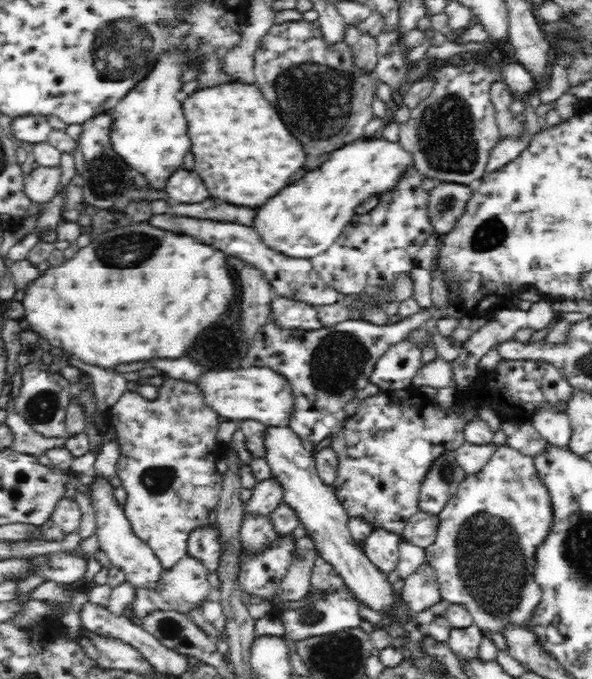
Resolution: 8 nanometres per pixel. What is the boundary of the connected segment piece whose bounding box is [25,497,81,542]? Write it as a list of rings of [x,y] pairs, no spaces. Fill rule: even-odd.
[[[64,498],[58,503],[54,513],[46,522],[31,525],[25,540],[42,540],[43,542],[62,542],[68,534],[78,532],[81,513],[75,500]]]

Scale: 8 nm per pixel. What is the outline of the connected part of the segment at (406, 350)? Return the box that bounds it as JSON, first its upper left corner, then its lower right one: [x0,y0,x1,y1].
[371,338,422,392]

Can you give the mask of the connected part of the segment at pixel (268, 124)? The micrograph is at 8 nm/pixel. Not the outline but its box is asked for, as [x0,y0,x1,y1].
[186,81,308,208]

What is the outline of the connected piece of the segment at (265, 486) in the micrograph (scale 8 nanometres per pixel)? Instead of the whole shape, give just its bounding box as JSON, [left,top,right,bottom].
[244,476,284,514]

